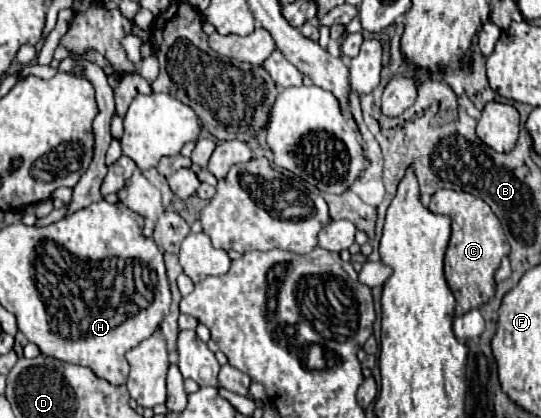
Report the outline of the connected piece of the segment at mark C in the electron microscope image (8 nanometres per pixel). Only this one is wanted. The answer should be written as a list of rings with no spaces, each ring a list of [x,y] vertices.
[[[441,189],[431,197],[429,209],[433,213],[451,217],[451,241],[445,253],[445,277],[455,295],[457,309],[455,315],[463,315],[465,311],[477,309],[487,303],[495,295],[495,271],[501,265],[501,259],[509,253],[509,243],[503,235],[503,227],[499,219],[493,215],[491,207],[469,193]]]

